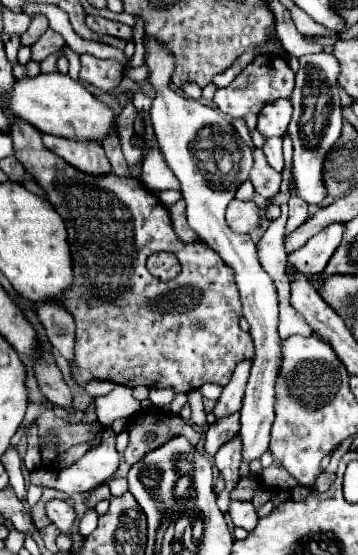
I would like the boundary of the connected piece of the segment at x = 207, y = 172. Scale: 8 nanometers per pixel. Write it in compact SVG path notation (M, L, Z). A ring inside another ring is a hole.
M151 35L143 37L145 45L145 67L149 69L147 81L155 89L155 99L149 109L151 125L155 131L155 139L159 149L181 183L183 199L187 203L187 221L191 229L199 235L203 243L207 243L213 251L221 255L221 259L235 271L237 289L241 293L243 317L249 321L251 337L255 343L255 359L251 367L251 377L247 381L243 407L241 407L241 441L243 441L243 459L251 463L259 459L263 451L269 447L269 431L273 423L273 407L275 407L275 381L277 371L281 369L281 337L277 335L277 289L269 273L261 267L257 257L257 247L249 235L233 233L225 223L225 209L229 201L235 197L237 187L249 177L253 155L247 143L239 137L231 119L215 111L209 105L203 105L195 99L185 99L173 93L171 73L175 69L175 59L165 43L153 39Z

